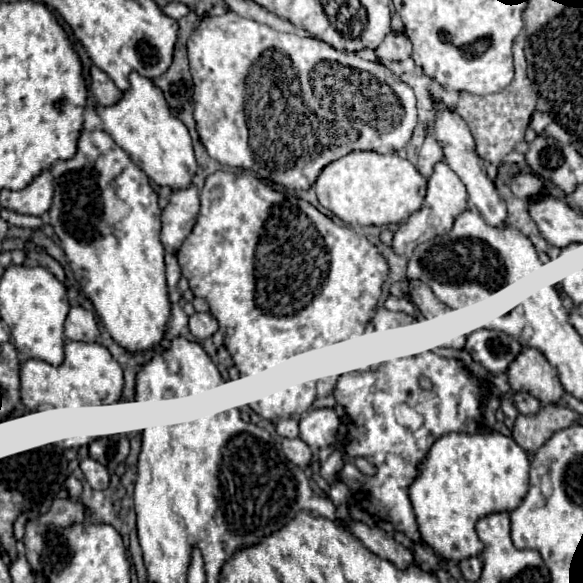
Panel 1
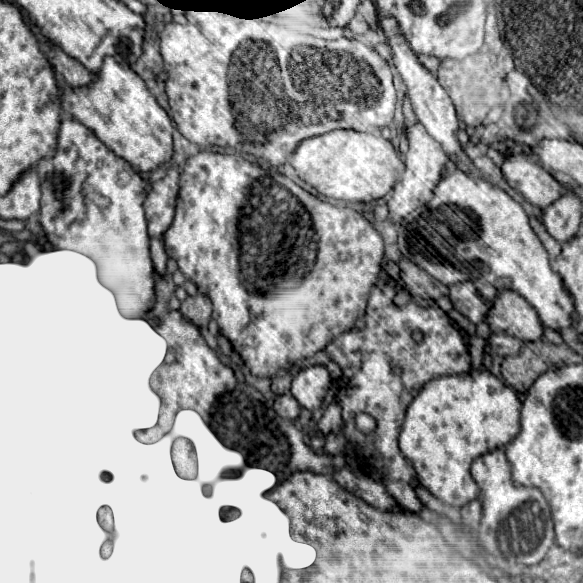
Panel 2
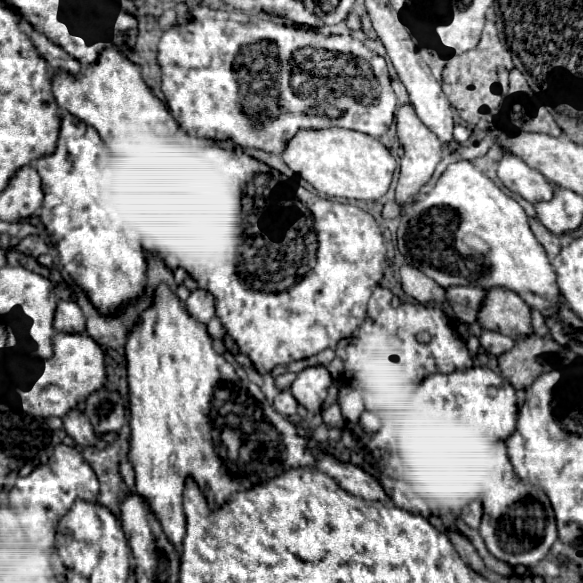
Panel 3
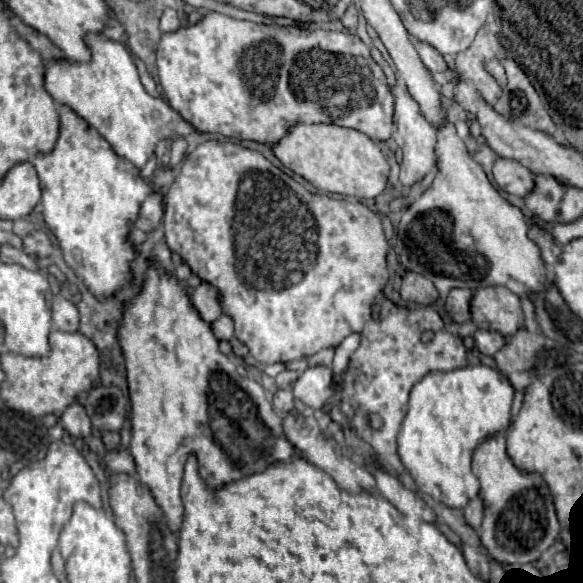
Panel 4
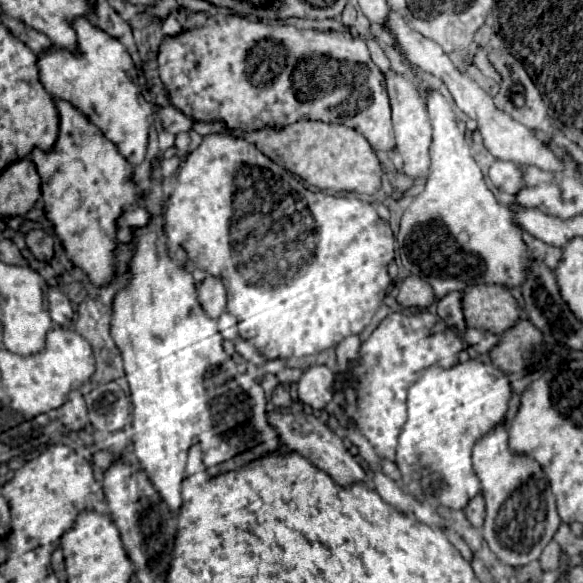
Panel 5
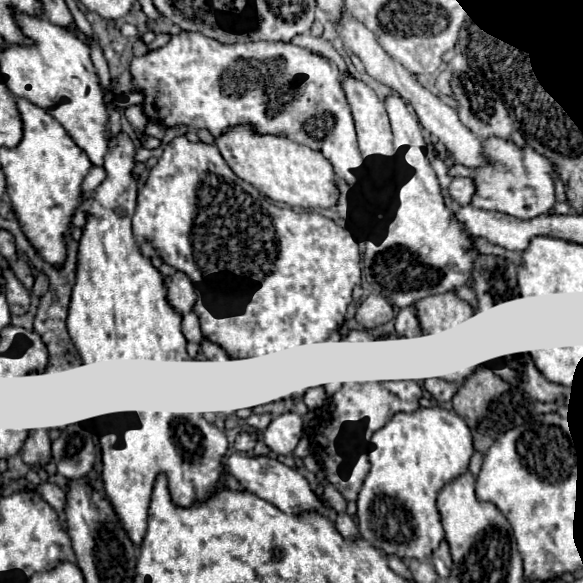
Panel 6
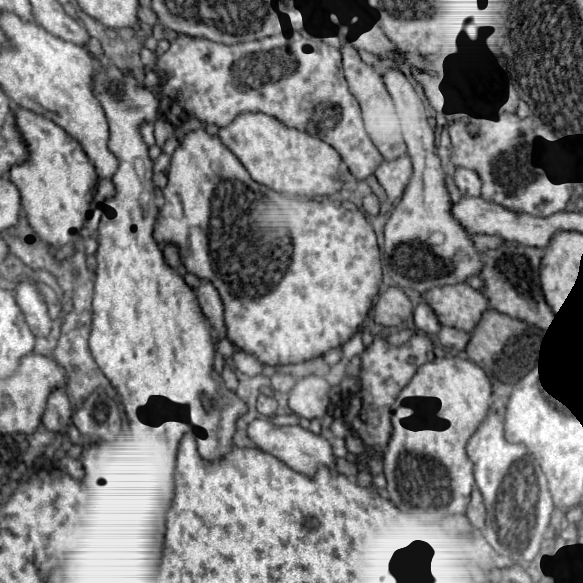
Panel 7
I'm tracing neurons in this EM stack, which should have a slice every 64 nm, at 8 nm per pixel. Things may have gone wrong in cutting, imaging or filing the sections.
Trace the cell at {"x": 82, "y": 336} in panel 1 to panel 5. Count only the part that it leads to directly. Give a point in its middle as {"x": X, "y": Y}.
{"x": 61, "y": 310}

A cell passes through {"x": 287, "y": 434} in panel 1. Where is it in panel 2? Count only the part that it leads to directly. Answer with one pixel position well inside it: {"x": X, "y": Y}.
{"x": 280, "y": 386}

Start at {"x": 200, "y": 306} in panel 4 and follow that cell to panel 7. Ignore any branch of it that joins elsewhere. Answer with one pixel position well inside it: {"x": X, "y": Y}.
{"x": 211, "y": 306}

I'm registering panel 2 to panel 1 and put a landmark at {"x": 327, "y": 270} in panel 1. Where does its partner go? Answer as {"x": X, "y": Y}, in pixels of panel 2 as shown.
{"x": 316, "y": 250}

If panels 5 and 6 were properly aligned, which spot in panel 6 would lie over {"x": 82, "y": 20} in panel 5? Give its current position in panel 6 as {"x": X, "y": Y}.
{"x": 50, "y": 29}

